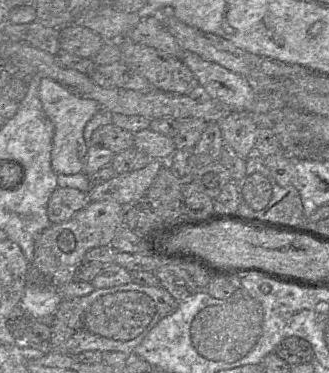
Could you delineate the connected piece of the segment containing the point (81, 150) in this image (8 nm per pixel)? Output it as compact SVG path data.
M47 77L39 78L39 97L45 114L55 127L51 153L53 170L58 175L74 175L83 172L88 151L83 137L84 127L97 112L102 110L101 106L95 100L72 94L63 85Z

